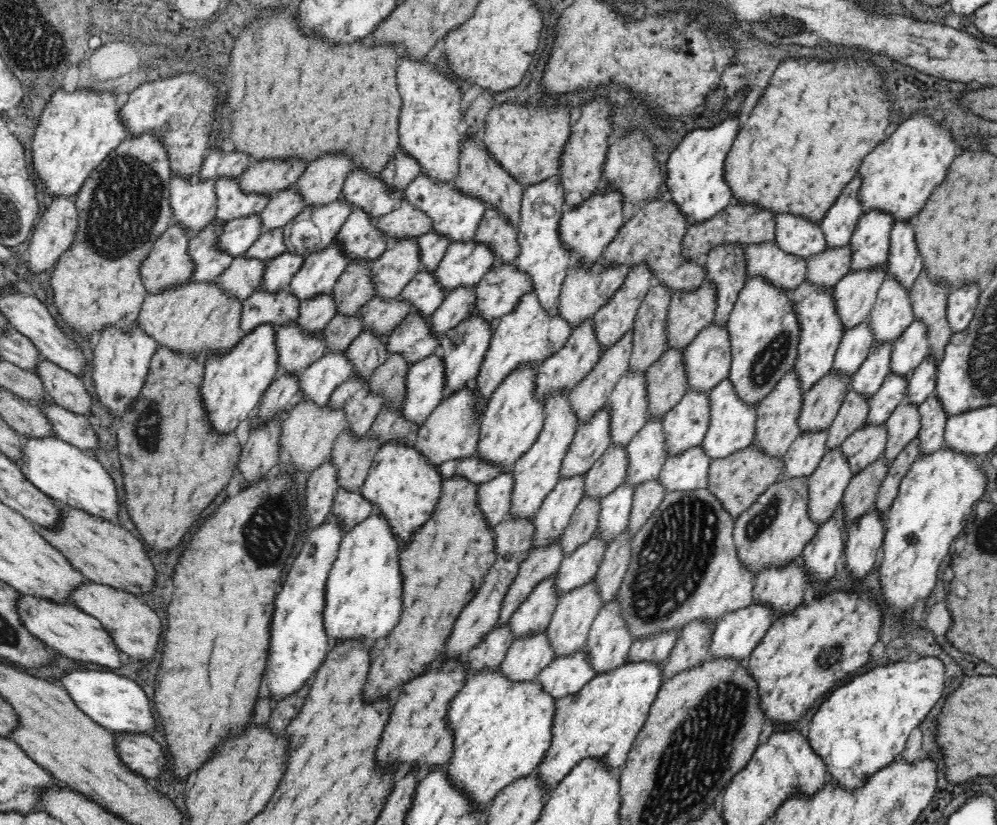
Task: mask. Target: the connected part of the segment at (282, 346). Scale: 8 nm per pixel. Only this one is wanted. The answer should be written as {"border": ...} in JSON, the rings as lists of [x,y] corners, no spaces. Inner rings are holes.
{"border":[[[297,322],[278,328],[274,340],[278,353],[278,372],[282,375],[300,376],[327,353],[324,335],[306,335]]]}

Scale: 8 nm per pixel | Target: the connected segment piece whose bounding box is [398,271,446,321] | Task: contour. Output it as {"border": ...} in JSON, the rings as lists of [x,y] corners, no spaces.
{"border":[[[420,271],[402,289],[398,297],[410,303],[414,313],[430,321],[433,312],[442,304],[445,295],[440,285],[436,283],[433,273]]]}

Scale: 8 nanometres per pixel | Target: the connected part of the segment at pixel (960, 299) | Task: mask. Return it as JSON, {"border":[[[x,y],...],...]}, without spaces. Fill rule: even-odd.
{"border":[[[972,283],[967,287],[949,293],[946,306],[946,323],[952,331],[952,335],[966,330],[970,321],[974,318],[978,296],[980,296],[979,286]]]}

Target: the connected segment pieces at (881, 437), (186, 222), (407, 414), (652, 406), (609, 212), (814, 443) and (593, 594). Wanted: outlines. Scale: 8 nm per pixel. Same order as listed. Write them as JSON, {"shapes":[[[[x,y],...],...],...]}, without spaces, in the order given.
{"shapes":[[[[862,426],[853,432],[840,446],[852,477],[879,459],[886,446],[886,427]]],[[[171,176],[170,209],[173,224],[182,227],[188,240],[199,235],[217,213],[215,182],[201,182],[198,176],[183,180]]],[[[439,352],[410,365],[406,374],[406,394],[401,407],[402,417],[418,425],[426,422],[444,396],[444,363]]],[[[668,349],[647,370],[646,403],[648,418],[660,421],[677,405],[686,394],[686,371],[682,368],[682,351]]],[[[601,184],[590,199],[575,209],[564,211],[558,226],[558,239],[578,267],[592,269],[598,264],[605,248],[615,239],[624,224],[622,206],[622,195],[618,195],[616,189],[606,191],[606,187]]],[[[827,431],[802,433],[783,456],[784,470],[780,478],[808,478],[818,468],[826,452]]],[[[594,580],[586,584],[584,588],[572,590],[558,601],[556,610],[553,612],[551,621],[545,629],[546,639],[548,639],[551,650],[555,655],[552,661],[562,658],[570,658],[578,652],[585,650],[587,638],[596,615],[600,609],[600,595],[598,595],[597,585]]]]}

